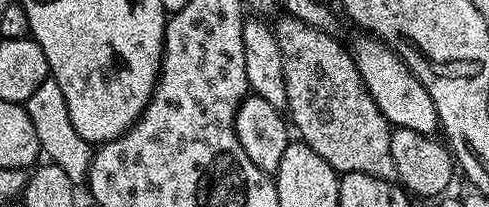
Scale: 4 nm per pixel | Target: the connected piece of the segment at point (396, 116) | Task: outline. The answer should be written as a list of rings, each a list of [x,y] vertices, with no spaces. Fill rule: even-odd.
[[[361,35],[354,45],[351,45],[352,57],[357,64],[363,81],[369,88],[382,115],[389,124],[398,129],[410,129],[420,133],[436,134],[439,129],[437,108],[431,95],[423,87],[423,83],[407,67],[407,63],[390,45],[373,35]]]

